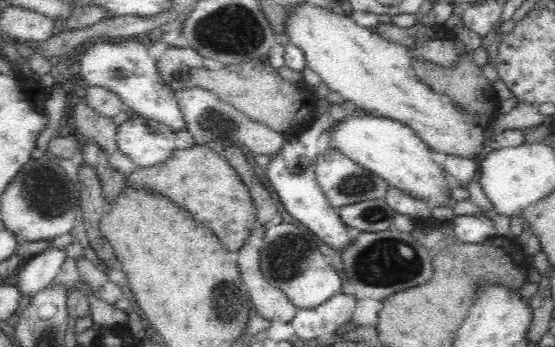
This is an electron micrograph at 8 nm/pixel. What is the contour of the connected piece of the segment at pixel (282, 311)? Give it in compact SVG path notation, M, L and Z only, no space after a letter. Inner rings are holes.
M258 224L233 258L240 270L243 284L248 288L253 308L269 321L291 322L298 308L281 289L266 281L260 269L260 248L265 229Z

